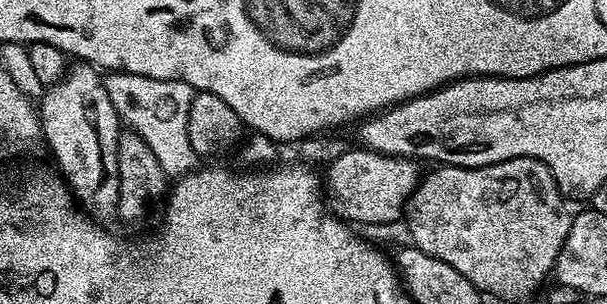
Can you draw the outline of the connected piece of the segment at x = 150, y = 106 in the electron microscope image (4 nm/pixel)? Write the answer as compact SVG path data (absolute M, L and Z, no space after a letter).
M126 71L116 72L115 79L118 119L151 147L151 153L155 153L166 176L180 177L194 170L198 166L199 156L192 151L187 135L188 110L195 94L193 87L183 81L143 77Z

